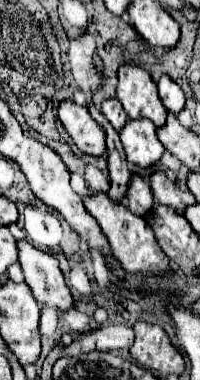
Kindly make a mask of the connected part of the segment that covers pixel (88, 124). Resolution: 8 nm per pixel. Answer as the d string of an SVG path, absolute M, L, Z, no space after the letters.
M62 100L58 106L60 122L64 124L66 132L74 140L74 144L84 152L92 156L104 156L106 144L104 144L104 130L92 120L88 114L88 108L78 106L72 100Z

